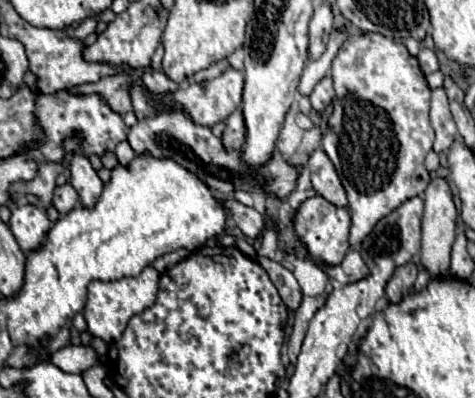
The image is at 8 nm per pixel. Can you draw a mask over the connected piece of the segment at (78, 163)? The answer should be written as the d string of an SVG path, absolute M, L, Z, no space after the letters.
M74 154L70 160L70 184L76 188L80 202L88 208L96 204L104 188L104 182L98 178L90 160L82 158L82 154Z

